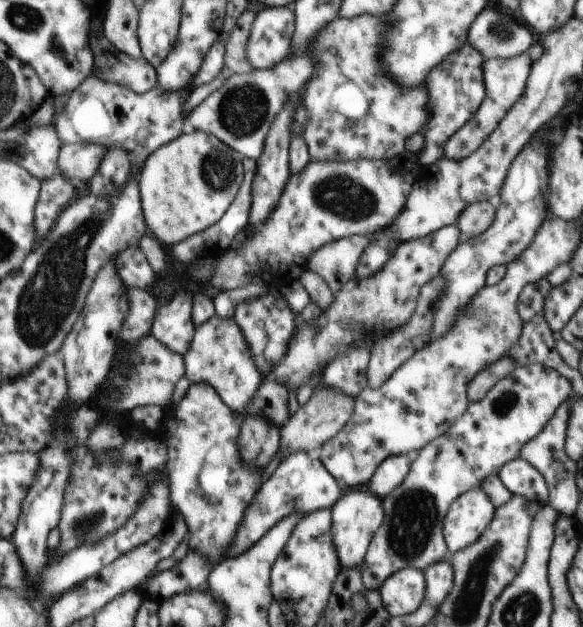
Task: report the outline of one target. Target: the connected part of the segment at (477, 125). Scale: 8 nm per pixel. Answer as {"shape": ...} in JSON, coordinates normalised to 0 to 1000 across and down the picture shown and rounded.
{"shape":[[[895,85],[878,94],[844,93],[830,96],[827,113],[830,113],[830,139],[834,155],[823,167],[823,174],[813,182],[792,206],[787,206],[762,231],[762,249],[779,257],[789,257],[803,247],[810,247],[834,220],[851,206],[851,201],[864,190],[873,174],[895,155],[906,121],[911,115],[913,96],[906,85]]]}

